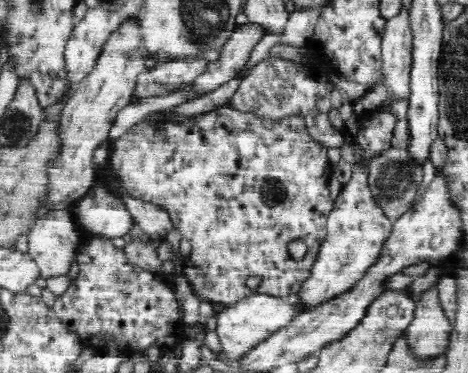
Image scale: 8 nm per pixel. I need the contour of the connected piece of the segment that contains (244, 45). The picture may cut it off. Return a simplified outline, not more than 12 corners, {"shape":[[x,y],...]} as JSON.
{"shape":[[255,21],[236,24],[219,58],[195,79],[195,89],[213,92],[237,79],[265,34]]}

